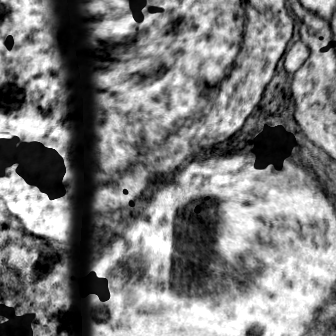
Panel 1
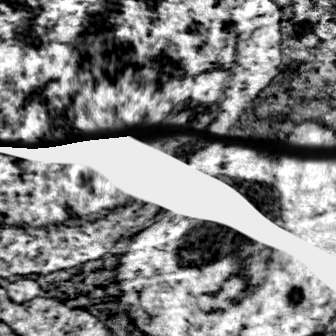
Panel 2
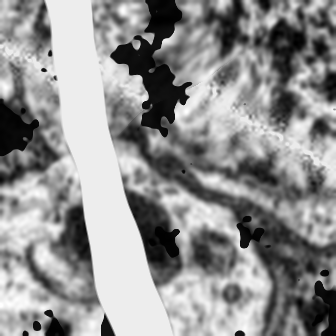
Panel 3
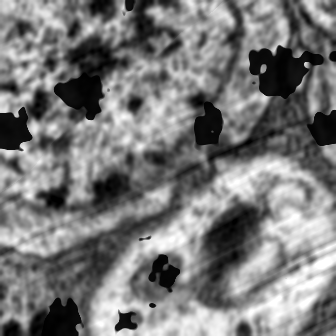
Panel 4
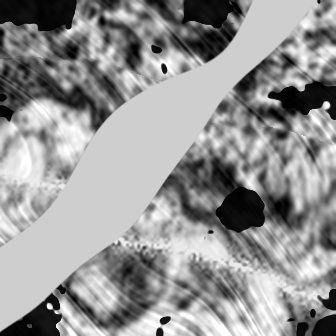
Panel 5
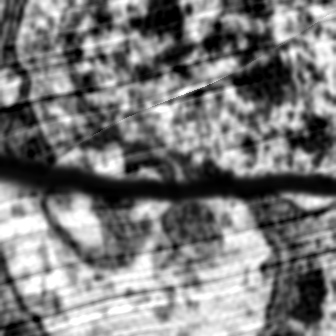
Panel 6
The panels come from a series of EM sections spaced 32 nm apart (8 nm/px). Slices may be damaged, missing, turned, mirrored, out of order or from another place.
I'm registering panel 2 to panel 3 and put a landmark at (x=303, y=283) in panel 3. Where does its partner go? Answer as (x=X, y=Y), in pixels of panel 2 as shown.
(x=315, y=77)

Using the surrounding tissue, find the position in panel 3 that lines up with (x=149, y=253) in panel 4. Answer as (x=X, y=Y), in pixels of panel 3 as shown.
(x=223, y=227)

